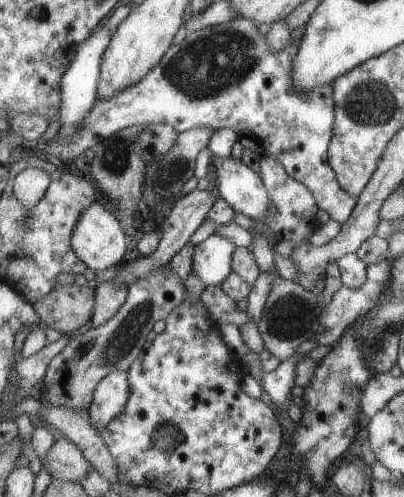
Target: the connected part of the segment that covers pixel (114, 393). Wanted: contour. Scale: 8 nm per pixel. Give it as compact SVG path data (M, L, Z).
M123 370L111 372L98 383L89 410L91 421L100 434L126 409L132 393L130 387L130 375Z

